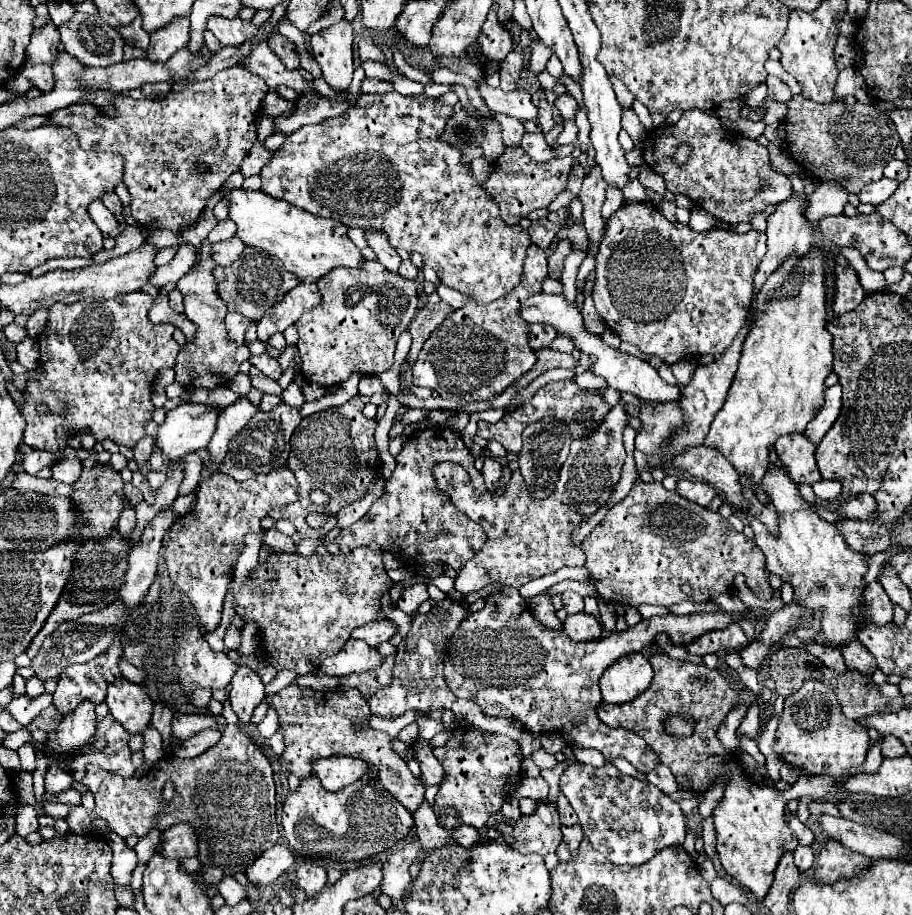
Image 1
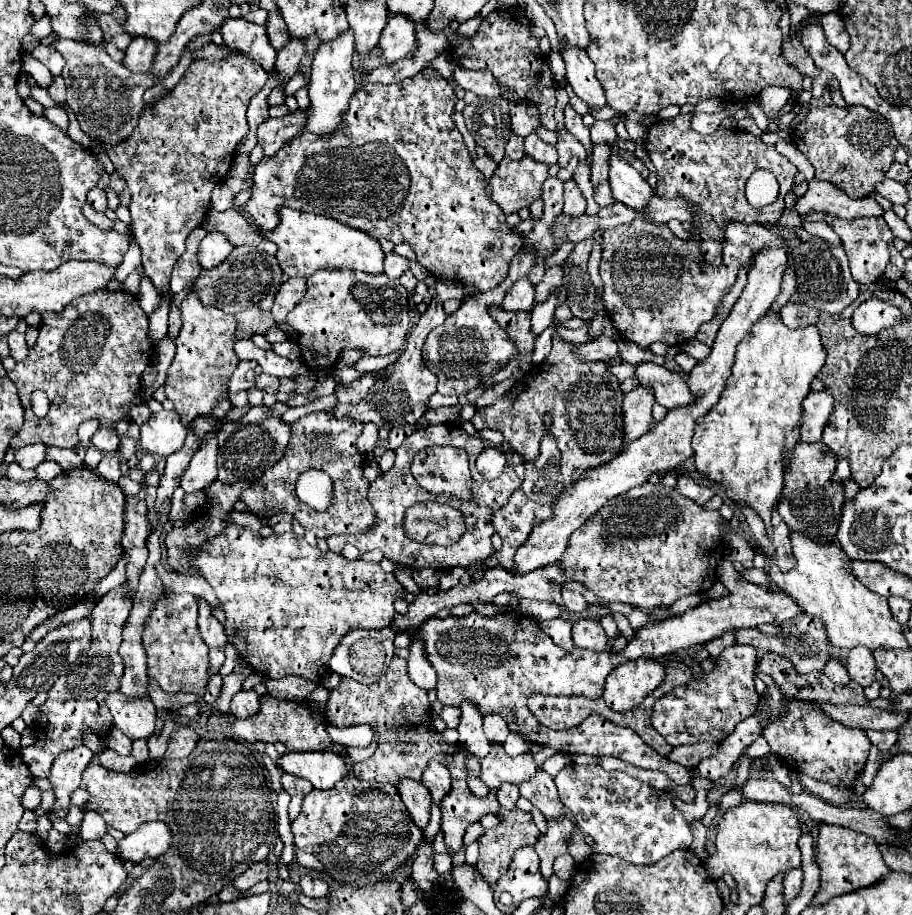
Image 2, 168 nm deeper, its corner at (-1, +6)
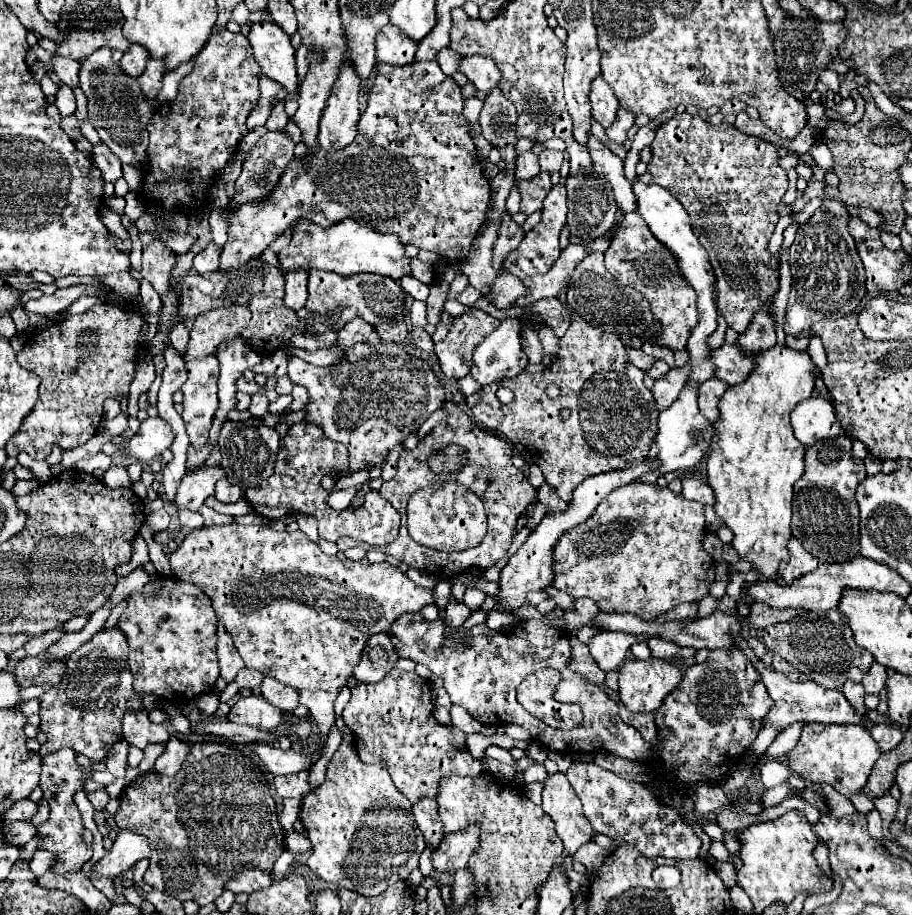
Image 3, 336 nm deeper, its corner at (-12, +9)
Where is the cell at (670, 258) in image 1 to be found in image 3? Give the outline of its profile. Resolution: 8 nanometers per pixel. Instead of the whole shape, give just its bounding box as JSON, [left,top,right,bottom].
[605,211,699,351]

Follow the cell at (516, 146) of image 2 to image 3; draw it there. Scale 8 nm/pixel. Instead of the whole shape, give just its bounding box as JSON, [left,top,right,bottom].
[517,149,539,179]

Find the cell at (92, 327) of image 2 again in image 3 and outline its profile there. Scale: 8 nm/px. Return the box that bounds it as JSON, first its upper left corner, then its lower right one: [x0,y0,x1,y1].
[7,303,143,459]

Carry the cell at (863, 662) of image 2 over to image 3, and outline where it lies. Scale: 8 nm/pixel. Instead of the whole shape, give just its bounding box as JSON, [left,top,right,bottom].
[861,663,887,695]

